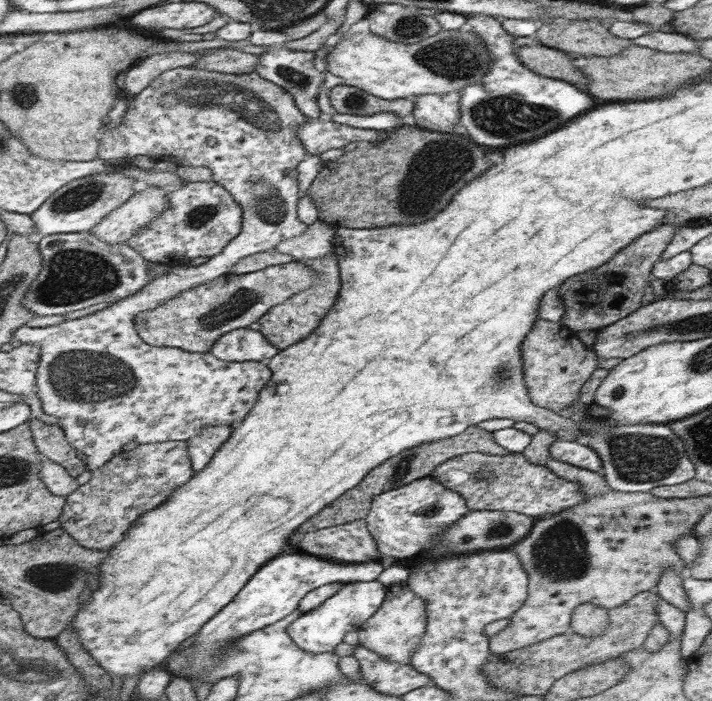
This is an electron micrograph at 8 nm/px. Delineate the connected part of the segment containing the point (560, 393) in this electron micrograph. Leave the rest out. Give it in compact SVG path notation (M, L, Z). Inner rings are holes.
M537 319L523 345L525 383L528 385L529 397L534 404L543 409L560 412L579 396L582 385L597 369L598 360L594 350L588 350L580 342L575 332L562 323Z

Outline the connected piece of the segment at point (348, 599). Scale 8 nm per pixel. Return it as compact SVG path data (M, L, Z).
M379 581L345 582L343 587L330 598L327 598L318 609L299 613L299 617L288 628L293 641L304 651L312 653L332 652L336 645L343 642L350 631L362 628L384 602L386 587Z

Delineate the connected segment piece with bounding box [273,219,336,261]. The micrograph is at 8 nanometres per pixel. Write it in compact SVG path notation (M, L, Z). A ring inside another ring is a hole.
M318 219L310 225L310 232L306 232L306 236L284 238L273 250L288 254L298 261L328 257L335 253L333 246L335 233L336 227Z

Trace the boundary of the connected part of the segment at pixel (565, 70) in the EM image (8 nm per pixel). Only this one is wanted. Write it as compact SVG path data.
M522 46L516 49L521 61L541 76L558 76L558 80L574 80L574 82L588 83L584 72L578 72L577 66L572 64L573 56L564 54L560 49L538 46Z

